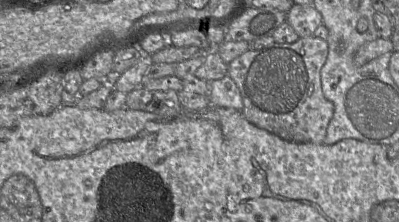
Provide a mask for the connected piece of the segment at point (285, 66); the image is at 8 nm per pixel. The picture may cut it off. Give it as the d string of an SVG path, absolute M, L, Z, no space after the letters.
M313 35L310 37L303 37L303 38L300 37L294 43L274 42L271 46L261 50L249 49L239 57L235 58L228 65L228 76L230 76L230 78L236 83L240 91L243 100L243 109L241 110L241 113L244 116L244 118L254 126L263 129L269 133L272 133L286 141L295 142L295 143L322 144L326 137L328 125L334 114L334 105L331 101L325 98L321 85L321 69L326 62L327 56L328 56L327 41Z

